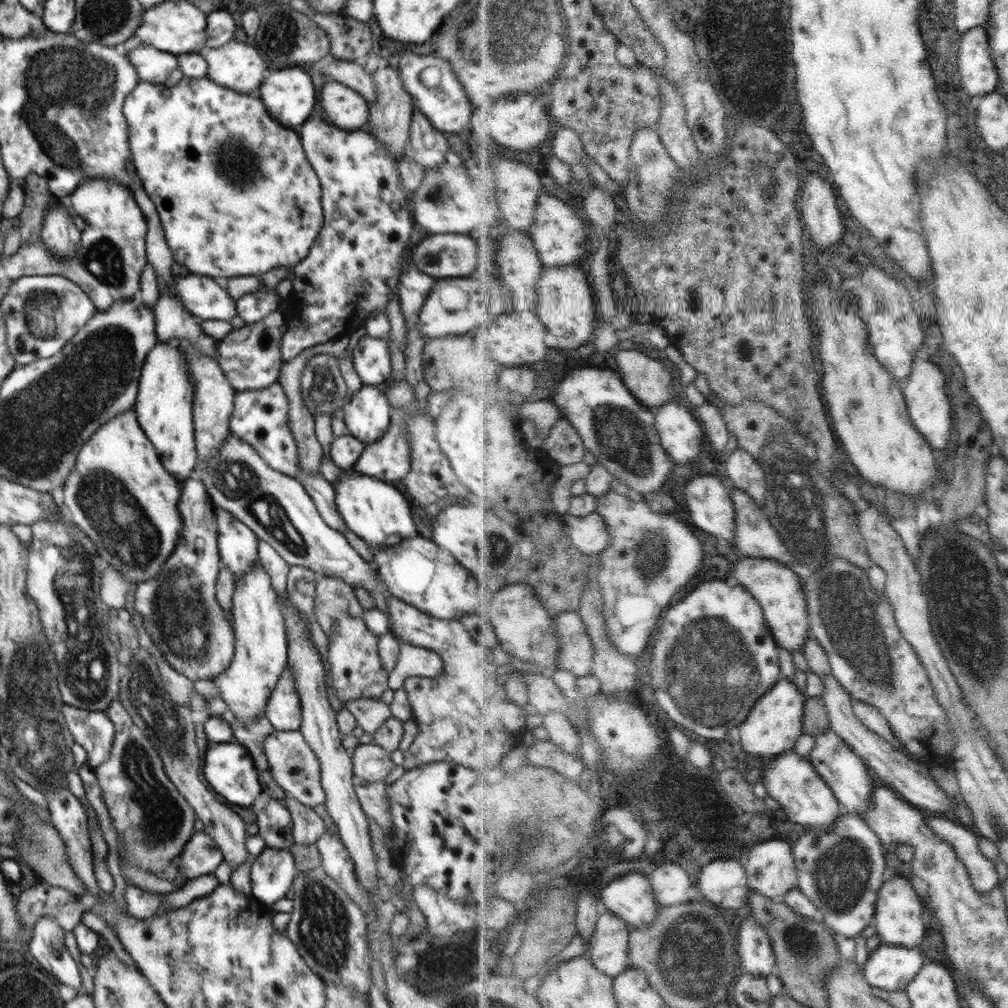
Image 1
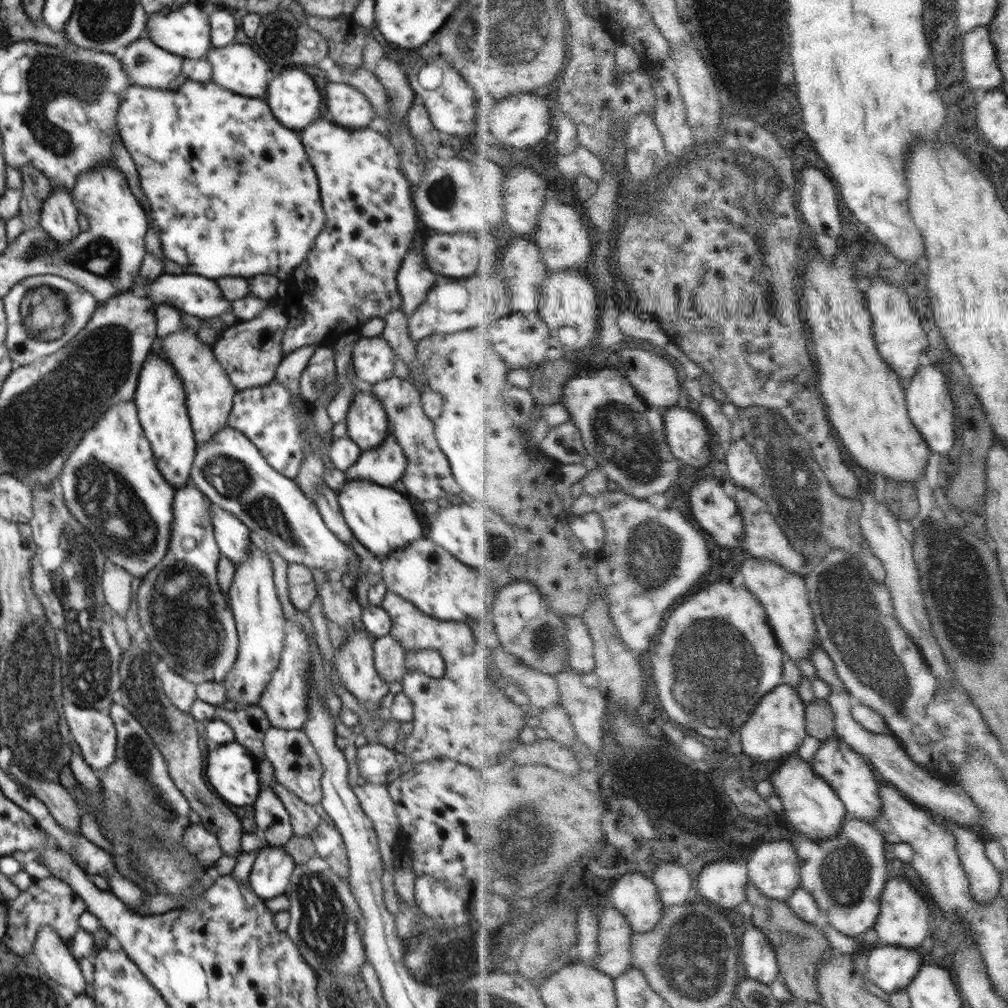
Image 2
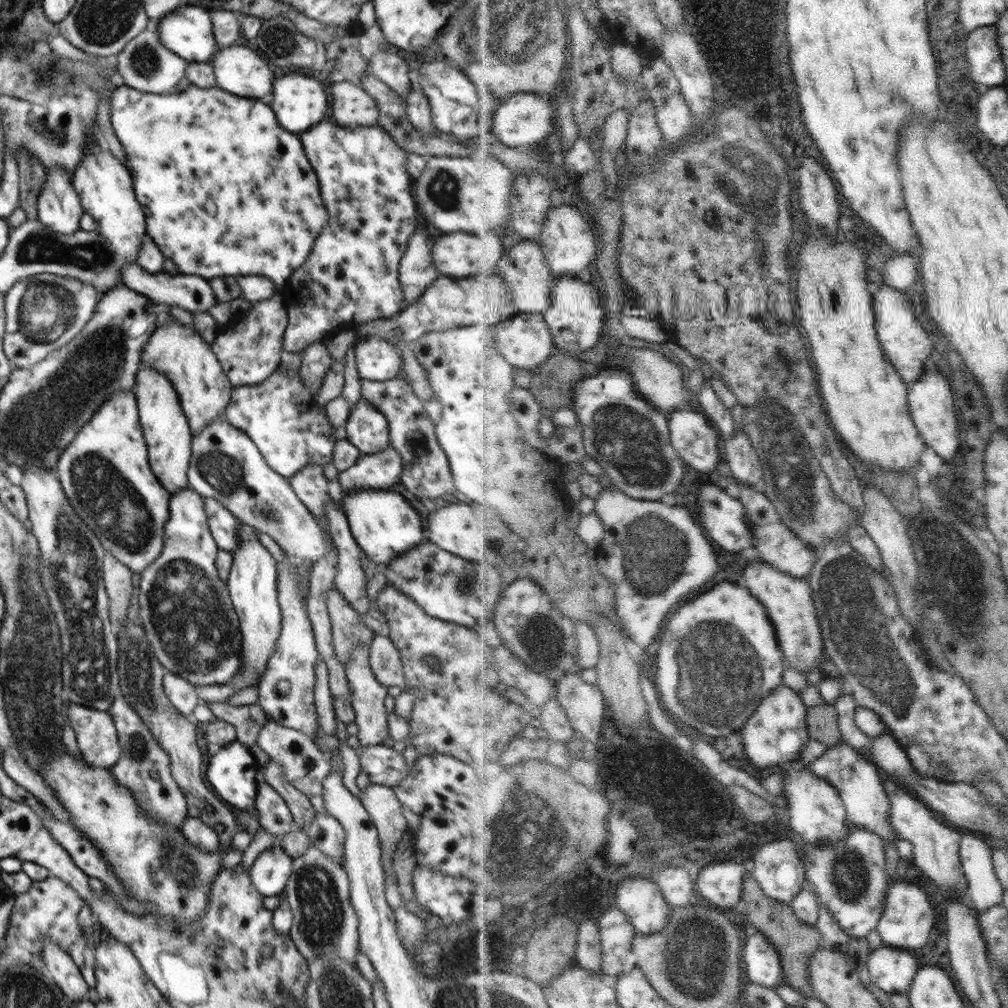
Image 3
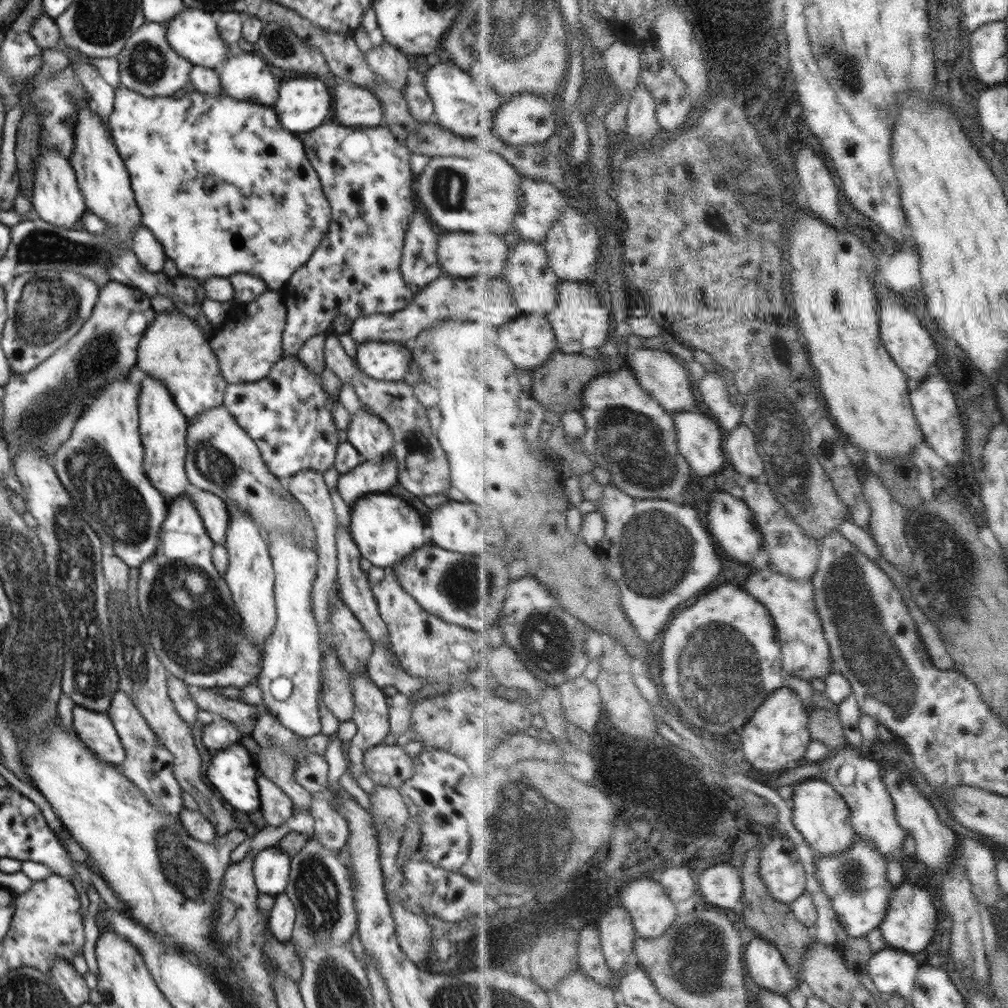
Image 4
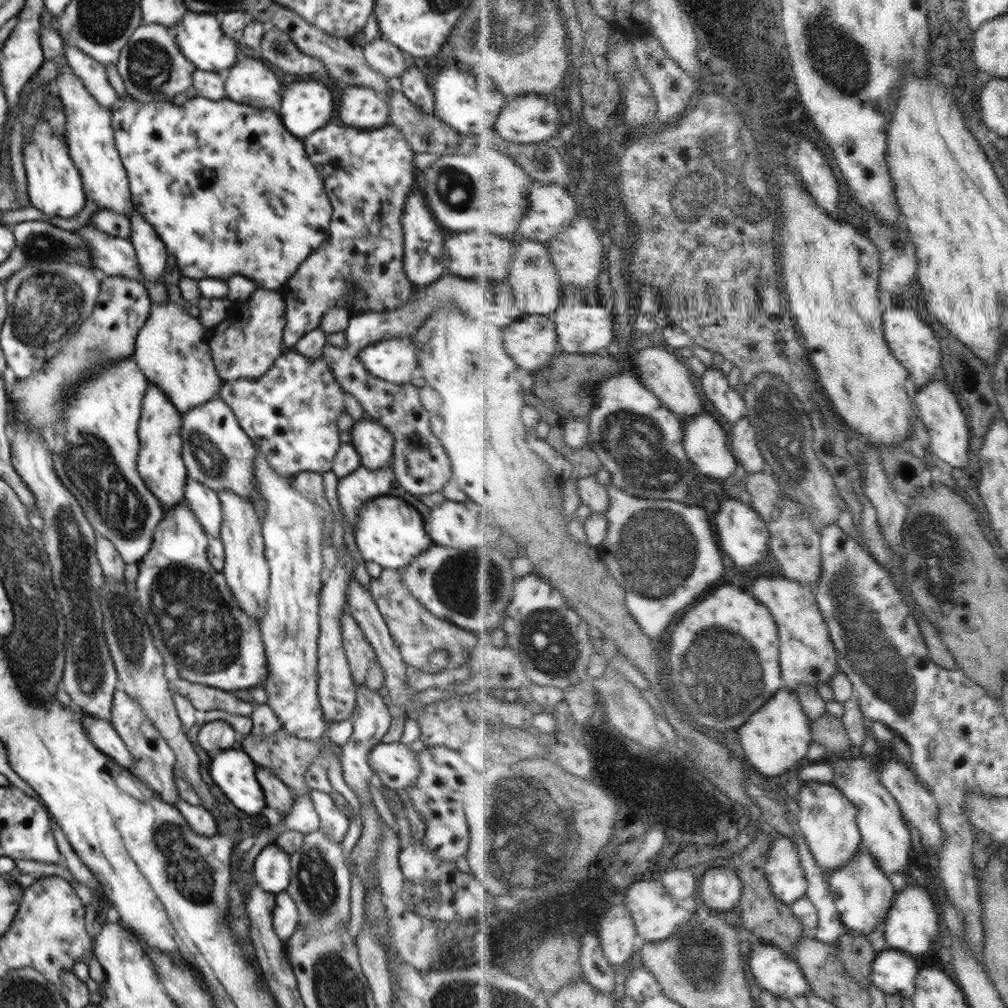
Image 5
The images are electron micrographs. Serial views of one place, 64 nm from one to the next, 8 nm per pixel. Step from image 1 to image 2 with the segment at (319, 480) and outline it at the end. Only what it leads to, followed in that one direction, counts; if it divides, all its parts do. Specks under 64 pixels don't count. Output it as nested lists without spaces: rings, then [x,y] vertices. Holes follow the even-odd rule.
[[[328,486],[319,487],[319,498],[316,503],[319,514],[325,526],[346,546],[352,547],[353,533],[341,514],[340,505],[337,502],[337,494]]]

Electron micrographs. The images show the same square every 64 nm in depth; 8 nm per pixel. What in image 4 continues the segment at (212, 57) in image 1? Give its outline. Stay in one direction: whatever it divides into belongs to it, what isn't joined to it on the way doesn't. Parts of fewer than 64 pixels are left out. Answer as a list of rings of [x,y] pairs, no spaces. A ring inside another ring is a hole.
[[[257,52],[232,54],[217,70],[225,94],[234,100],[269,107],[278,100],[279,78]]]

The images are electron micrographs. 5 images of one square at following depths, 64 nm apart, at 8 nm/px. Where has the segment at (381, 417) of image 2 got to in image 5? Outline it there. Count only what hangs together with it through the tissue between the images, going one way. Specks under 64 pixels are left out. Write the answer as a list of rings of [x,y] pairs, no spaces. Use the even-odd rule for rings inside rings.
[[[360,419],[350,430],[351,444],[368,471],[393,465],[393,435],[376,420]]]

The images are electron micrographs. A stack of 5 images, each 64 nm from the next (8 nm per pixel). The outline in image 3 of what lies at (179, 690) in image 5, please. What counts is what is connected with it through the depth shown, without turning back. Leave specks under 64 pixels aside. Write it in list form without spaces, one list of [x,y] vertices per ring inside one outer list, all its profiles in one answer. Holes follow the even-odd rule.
[[[206,701],[205,703],[217,719],[234,726],[238,743],[242,743],[248,748],[258,745],[258,732],[260,732],[260,728],[267,720],[267,714],[260,705],[254,703],[252,705],[233,706],[227,701]]]

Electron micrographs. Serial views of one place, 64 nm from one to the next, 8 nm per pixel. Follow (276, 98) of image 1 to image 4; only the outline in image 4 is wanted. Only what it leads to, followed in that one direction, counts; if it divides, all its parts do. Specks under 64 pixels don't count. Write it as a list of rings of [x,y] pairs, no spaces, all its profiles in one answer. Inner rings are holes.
[[[291,77],[279,80],[278,100],[272,108],[280,125],[299,136],[322,125],[332,110],[332,96],[321,78]]]

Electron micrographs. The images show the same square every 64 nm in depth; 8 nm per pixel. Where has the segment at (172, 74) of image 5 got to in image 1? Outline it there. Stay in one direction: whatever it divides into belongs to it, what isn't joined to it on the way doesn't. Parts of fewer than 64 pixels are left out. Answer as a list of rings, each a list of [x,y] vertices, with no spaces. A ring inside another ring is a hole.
[[[142,44],[127,52],[127,56],[130,64],[136,68],[140,83],[150,82],[164,86],[170,74],[179,68],[177,55],[157,50],[154,46]]]

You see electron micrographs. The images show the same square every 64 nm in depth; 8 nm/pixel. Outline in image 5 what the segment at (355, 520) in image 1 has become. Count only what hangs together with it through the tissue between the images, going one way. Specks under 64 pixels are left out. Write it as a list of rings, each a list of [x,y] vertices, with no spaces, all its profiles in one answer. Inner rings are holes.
[[[388,494],[362,504],[354,537],[363,560],[373,560],[383,569],[401,569],[408,566],[416,556],[420,556],[426,548],[433,545],[433,540],[425,531],[424,517],[404,499]]]

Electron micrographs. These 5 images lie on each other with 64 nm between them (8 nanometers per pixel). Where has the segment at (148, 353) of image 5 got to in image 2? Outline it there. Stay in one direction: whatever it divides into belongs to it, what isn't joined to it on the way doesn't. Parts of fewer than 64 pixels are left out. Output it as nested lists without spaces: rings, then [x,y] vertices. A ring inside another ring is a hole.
[[[184,329],[184,331],[170,333],[166,337],[157,338],[152,345],[151,352],[162,354],[166,358],[166,362],[172,364],[172,368],[176,370],[178,378],[184,384],[186,406],[188,406],[188,416],[190,416],[196,444],[200,445],[200,443],[210,441],[218,429],[226,427],[237,391],[222,365],[216,360],[212,348],[202,343],[197,334],[186,332]]]

